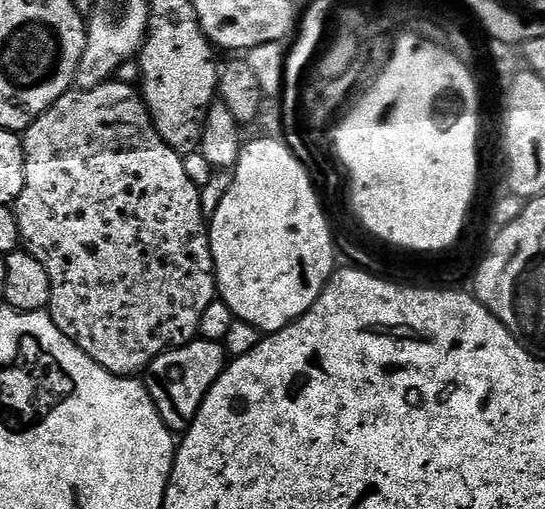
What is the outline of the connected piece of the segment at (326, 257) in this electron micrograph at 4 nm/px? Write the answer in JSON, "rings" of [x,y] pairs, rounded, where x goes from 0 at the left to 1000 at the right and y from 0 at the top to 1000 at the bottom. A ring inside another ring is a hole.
{"rings":[[[466,273],[446,287],[437,326],[428,330],[429,346],[426,363],[420,365],[402,409],[393,422],[383,424],[382,452],[385,456],[385,495],[393,507],[393,546],[396,550],[396,572],[406,593],[426,607],[431,627],[446,627],[455,639],[462,639],[477,652],[501,654],[517,650],[530,635],[543,633],[554,617],[578,595],[587,576],[598,566],[598,554],[606,550],[617,530],[613,519],[613,470],[606,464],[606,430],[602,422],[585,418],[583,399],[576,399],[576,375],[569,375],[569,360],[561,360],[561,344],[554,344],[554,328],[547,328],[545,303],[530,297],[510,273]]]}

